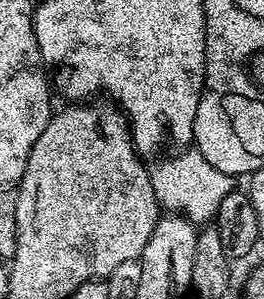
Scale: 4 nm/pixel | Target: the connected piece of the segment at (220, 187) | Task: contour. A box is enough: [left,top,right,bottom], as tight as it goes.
[150,147,236,227]

